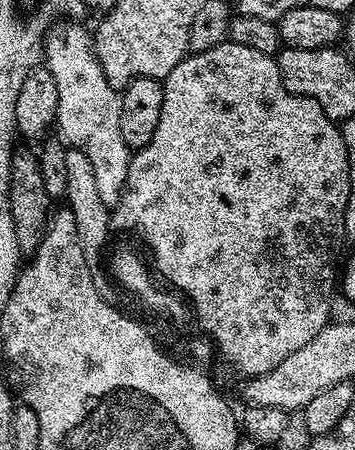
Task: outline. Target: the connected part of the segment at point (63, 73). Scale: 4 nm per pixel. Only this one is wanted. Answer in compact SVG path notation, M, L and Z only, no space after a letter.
M80 23L68 24L72 25L56 25L49 33L47 30L43 34L44 56L42 61L50 71L50 75L54 77L55 86L58 87L58 111L56 112L55 128L65 146L82 151L86 155L86 159L90 159L90 167L94 171L94 184L98 187L98 196L102 199L102 203L114 207L120 201L124 190L130 156L126 139L122 139L122 130L119 129L122 116L120 93L102 75L102 67L96 58L93 34L89 30L87 33Z

